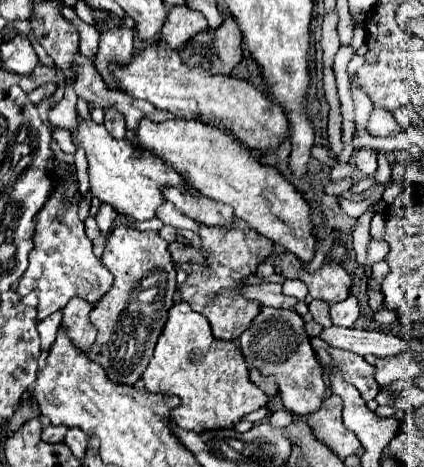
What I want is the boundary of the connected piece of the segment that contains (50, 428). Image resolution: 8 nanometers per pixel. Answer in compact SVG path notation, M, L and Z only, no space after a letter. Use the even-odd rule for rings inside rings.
M46 425L44 431L42 431L42 441L46 441L46 443L58 443L58 441L64 439L66 431L68 431L66 425L58 425L58 427L56 425Z

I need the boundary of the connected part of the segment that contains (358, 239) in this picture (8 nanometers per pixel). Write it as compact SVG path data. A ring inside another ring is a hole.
M370 205L368 211L358 217L358 225L352 231L352 243L354 243L354 251L356 251L356 261L360 265L364 265L364 261L366 261L366 245L370 241L370 221L372 221L374 215L376 215L376 207Z

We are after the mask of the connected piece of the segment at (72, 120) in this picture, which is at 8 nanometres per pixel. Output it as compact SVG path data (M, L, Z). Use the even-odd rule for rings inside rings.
M66 81L64 99L54 109L50 109L50 113L48 113L50 123L64 127L64 129L72 129L76 125L76 99L78 97L74 93L74 87L70 85L70 81Z

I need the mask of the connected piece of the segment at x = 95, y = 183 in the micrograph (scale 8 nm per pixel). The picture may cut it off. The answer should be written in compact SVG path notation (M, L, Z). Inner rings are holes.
M78 117L78 127L72 131L72 143L82 147L88 159L88 175L90 175L90 191L102 203L112 205L118 213L130 215L138 221L152 219L156 215L158 205L164 203L160 188L164 185L182 187L181 176L159 158L144 152L138 159L132 158L134 143L128 139L114 139L104 125L84 121Z

